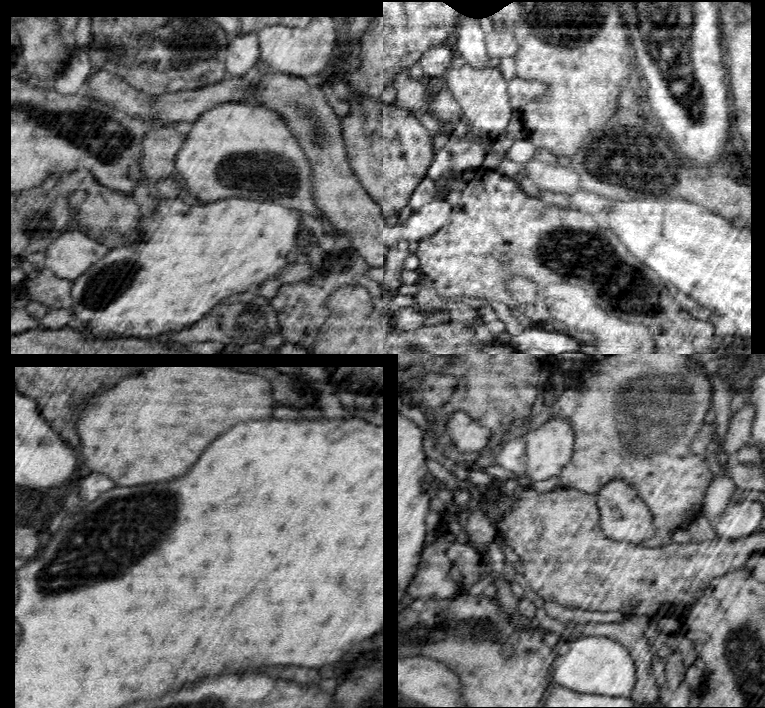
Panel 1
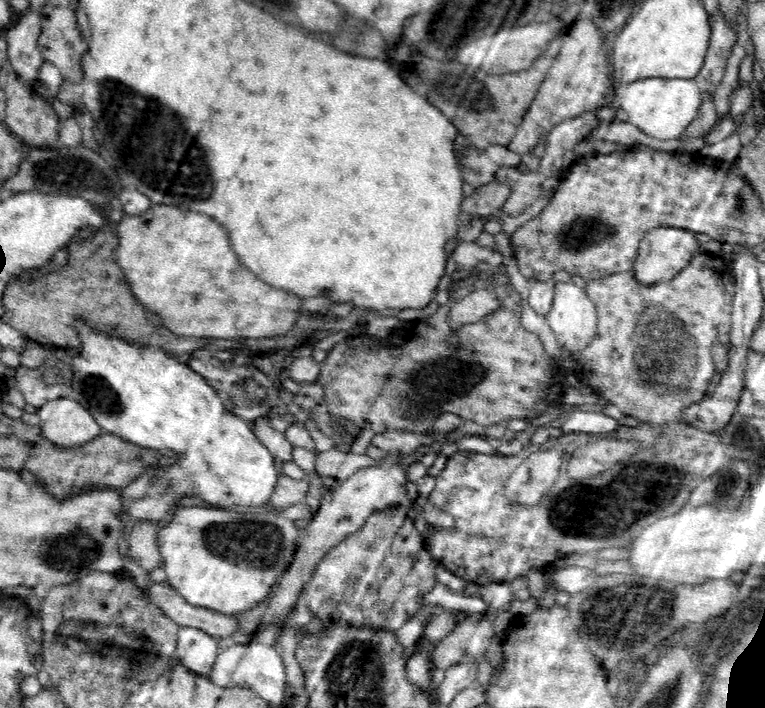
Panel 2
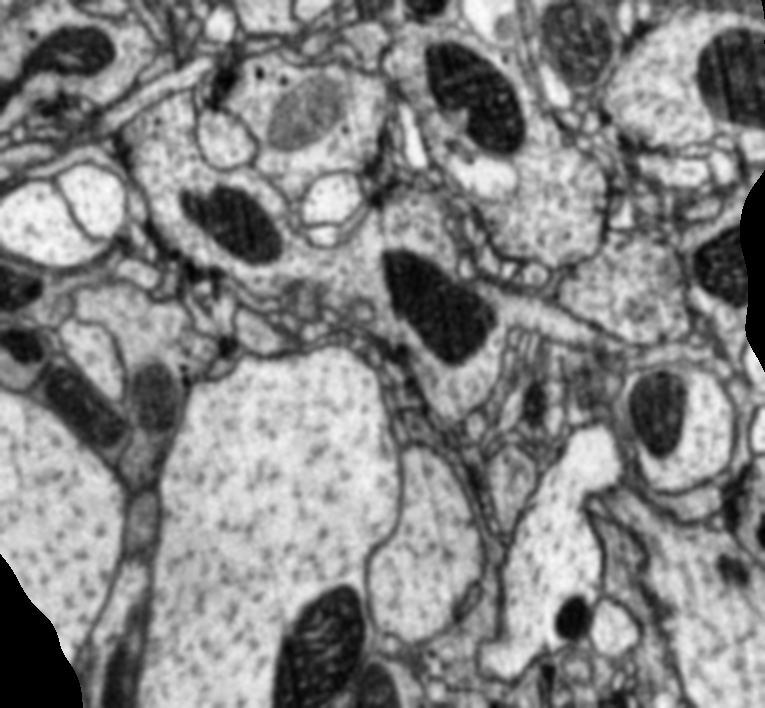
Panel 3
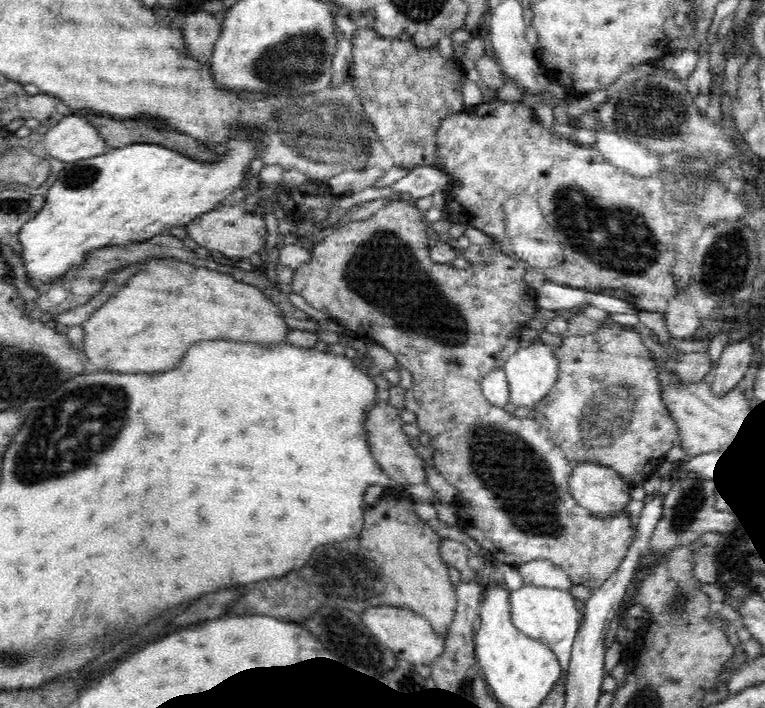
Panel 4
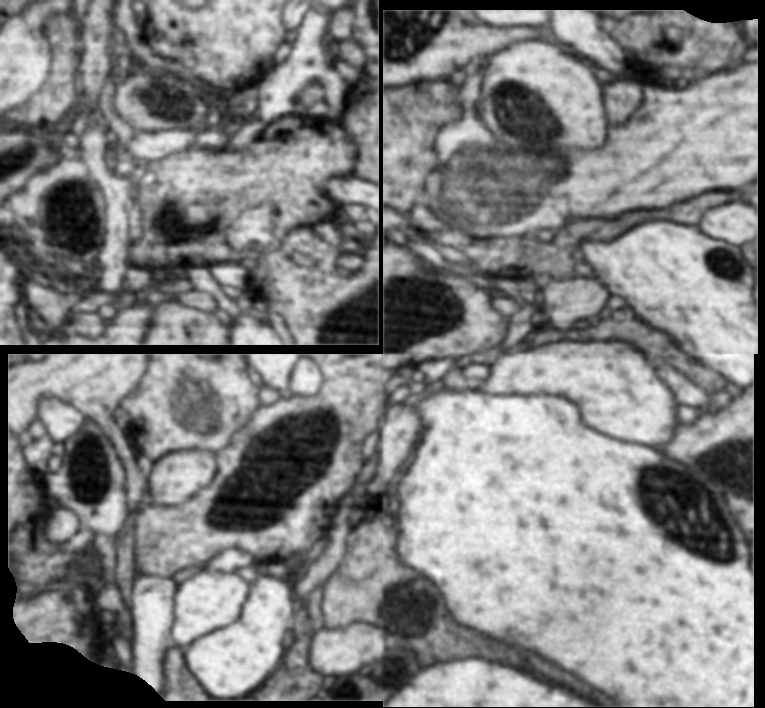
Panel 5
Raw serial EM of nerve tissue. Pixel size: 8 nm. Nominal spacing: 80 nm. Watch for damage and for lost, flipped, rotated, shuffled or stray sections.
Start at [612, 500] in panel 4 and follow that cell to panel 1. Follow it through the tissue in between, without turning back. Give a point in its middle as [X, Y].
[622, 517]

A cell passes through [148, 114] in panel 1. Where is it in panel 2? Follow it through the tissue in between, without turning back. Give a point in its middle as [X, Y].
[162, 596]

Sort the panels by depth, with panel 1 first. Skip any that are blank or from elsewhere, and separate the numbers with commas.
1, 2, 3, 4, 5

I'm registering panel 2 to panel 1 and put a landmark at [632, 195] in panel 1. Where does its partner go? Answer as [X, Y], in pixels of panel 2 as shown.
[633, 579]

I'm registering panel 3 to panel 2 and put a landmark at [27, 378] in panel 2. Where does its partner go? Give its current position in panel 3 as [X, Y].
[586, 684]

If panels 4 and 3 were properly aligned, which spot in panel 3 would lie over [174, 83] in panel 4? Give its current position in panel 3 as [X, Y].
[659, 524]

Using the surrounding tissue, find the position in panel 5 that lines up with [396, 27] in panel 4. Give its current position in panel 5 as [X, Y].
[421, 70]

